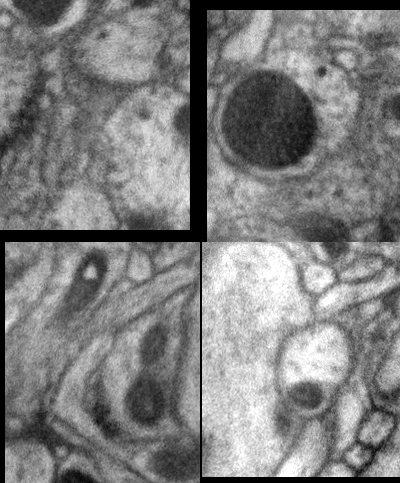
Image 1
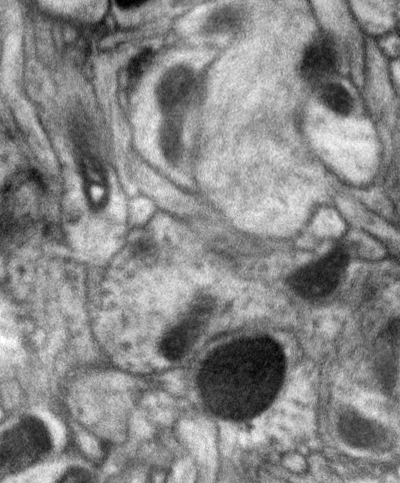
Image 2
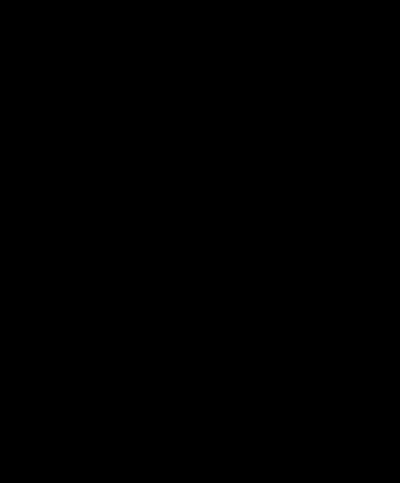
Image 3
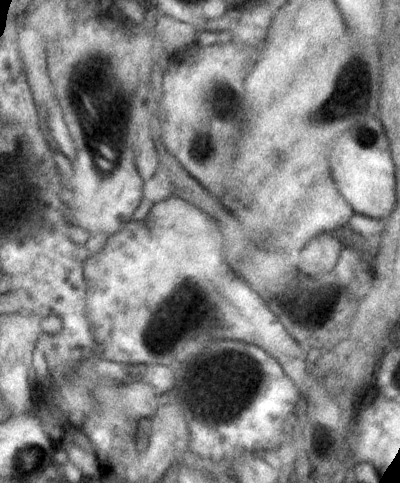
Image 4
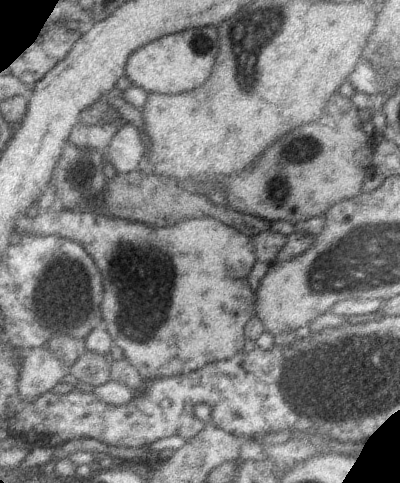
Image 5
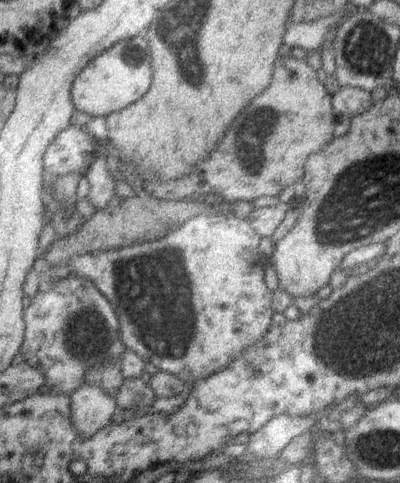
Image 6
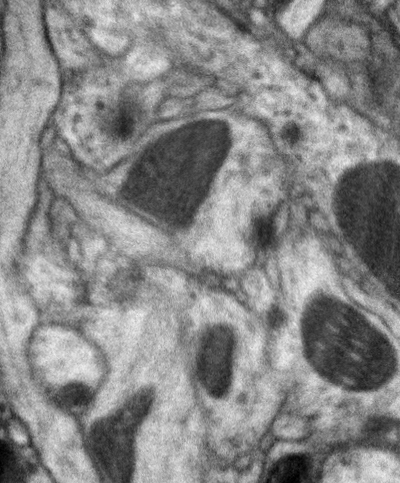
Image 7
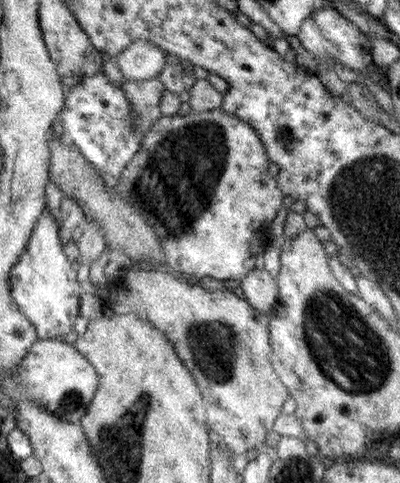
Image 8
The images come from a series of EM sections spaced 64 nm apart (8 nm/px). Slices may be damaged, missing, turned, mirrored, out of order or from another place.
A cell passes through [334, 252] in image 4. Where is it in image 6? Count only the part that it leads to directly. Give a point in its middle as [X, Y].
[102, 191]

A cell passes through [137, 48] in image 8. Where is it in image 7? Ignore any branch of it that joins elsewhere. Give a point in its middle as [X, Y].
[148, 59]

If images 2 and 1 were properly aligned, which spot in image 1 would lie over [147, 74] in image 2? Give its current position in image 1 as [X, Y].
[115, 410]

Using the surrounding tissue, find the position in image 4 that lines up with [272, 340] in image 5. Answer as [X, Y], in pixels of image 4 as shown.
[78, 229]

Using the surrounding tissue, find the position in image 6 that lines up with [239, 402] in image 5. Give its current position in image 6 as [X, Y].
[289, 380]

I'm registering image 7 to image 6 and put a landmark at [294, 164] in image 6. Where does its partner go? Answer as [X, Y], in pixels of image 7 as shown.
[262, 353]

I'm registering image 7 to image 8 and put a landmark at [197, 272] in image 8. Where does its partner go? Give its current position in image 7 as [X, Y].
[204, 268]

